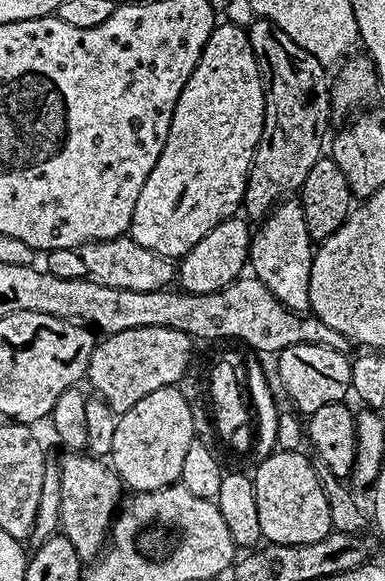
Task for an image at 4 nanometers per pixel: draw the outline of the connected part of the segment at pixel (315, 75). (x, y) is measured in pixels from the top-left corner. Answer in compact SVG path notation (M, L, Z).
M255 19L252 22L247 38L263 77L265 115L261 139L249 167L242 208L245 213L247 209L248 218L262 219L280 201L290 198L301 188L305 175L309 175L309 167L324 156L327 120L333 117L333 110L329 77L323 74L325 66L313 59L309 51L297 47L297 43L272 21Z

